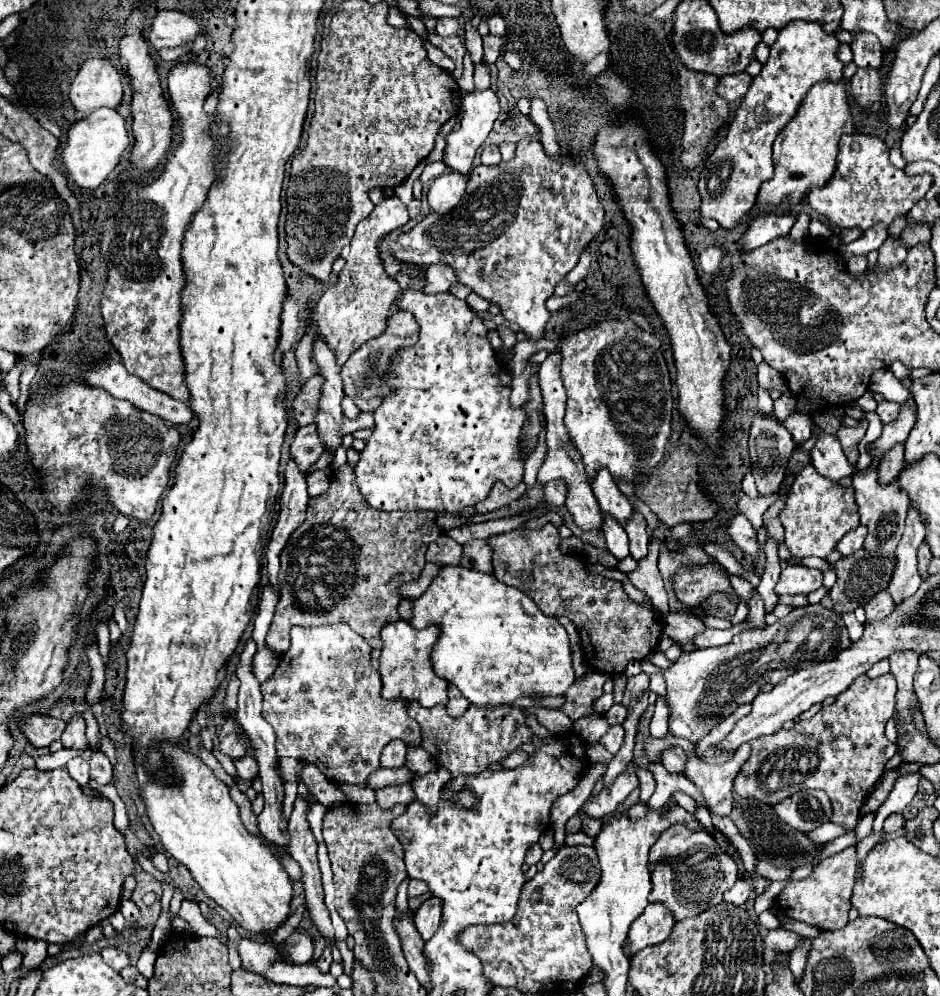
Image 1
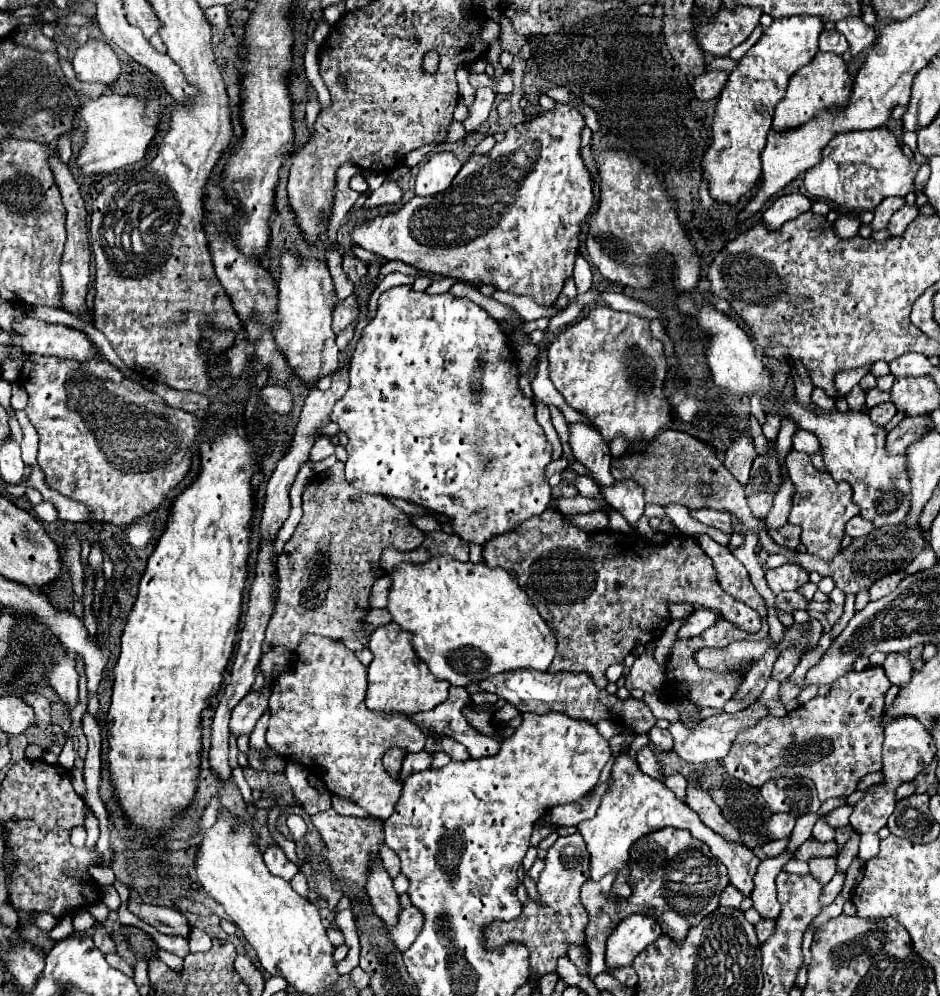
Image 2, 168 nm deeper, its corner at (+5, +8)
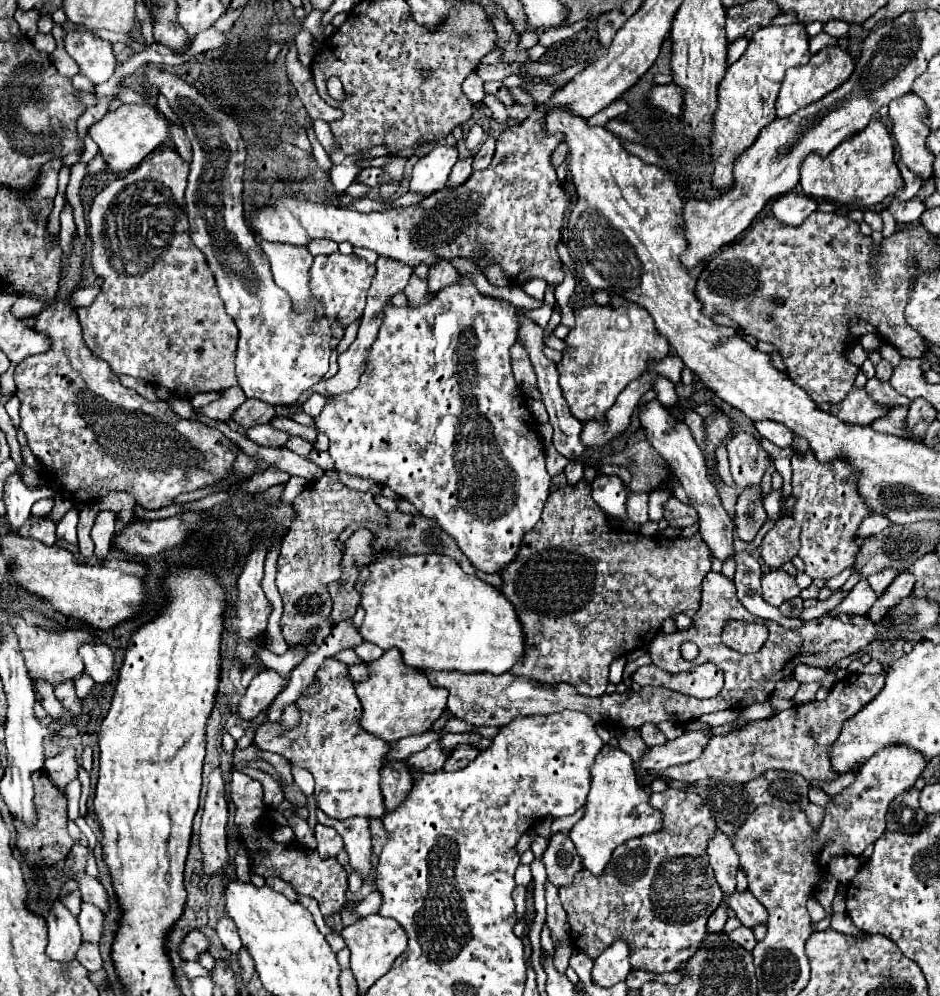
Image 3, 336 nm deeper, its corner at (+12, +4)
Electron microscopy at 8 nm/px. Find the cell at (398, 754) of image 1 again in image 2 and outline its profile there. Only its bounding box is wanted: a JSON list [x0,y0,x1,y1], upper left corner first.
[384,748,406,780]

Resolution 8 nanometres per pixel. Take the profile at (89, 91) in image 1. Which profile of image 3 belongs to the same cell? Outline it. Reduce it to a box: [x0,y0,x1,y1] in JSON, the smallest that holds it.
[65,32,115,86]

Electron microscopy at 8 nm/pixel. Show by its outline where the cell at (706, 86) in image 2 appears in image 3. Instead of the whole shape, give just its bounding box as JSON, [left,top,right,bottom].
[651,84,683,116]

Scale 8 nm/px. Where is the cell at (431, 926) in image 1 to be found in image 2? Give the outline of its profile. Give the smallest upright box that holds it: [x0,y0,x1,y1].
[382,906,422,952]

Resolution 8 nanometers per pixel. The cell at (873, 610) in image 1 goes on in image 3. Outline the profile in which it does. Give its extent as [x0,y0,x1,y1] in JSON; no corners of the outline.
[867,568,897,596]

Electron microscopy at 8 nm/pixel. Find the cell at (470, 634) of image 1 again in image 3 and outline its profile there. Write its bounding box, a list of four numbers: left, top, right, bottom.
[361,554,525,676]

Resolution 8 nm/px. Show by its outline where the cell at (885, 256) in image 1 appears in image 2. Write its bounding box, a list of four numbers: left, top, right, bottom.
[888,204,918,236]

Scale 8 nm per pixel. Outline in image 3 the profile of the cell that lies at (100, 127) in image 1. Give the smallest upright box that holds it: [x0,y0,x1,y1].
[89,104,169,172]

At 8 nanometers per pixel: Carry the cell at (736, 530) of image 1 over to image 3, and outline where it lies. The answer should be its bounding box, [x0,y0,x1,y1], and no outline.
[665,496,699,528]

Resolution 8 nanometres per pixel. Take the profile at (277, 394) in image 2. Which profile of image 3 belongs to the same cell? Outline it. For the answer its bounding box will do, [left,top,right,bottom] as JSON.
[233,398,275,428]

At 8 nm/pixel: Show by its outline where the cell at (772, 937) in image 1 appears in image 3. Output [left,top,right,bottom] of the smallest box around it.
[729,928,757,950]

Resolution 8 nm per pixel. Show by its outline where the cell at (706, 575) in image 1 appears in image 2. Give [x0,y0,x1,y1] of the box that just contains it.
[482,508,760,688]

